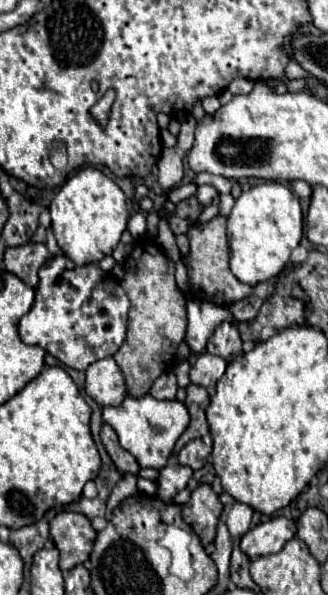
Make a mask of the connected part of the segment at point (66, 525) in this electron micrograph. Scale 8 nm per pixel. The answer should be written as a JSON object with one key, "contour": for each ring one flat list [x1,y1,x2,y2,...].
{"contour":[[62,511,50,521,50,537,60,551,60,569,68,571,90,557,96,531,86,515]]}

